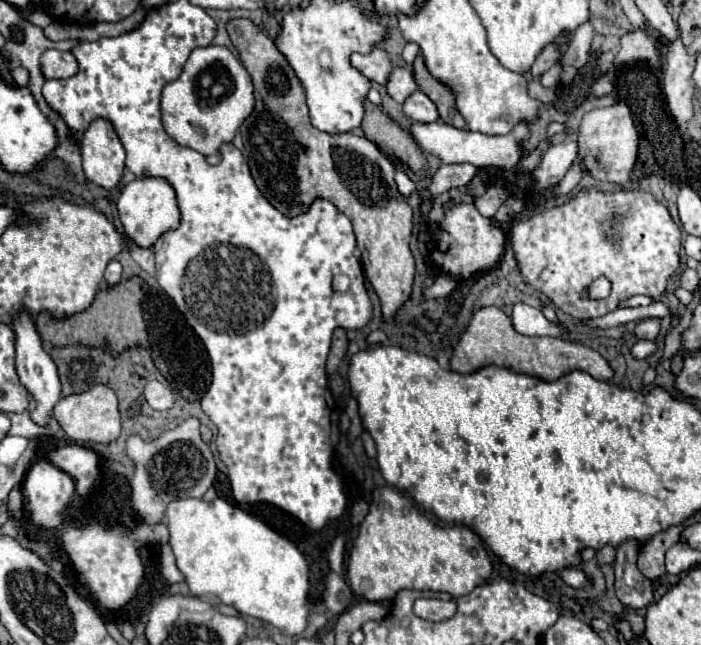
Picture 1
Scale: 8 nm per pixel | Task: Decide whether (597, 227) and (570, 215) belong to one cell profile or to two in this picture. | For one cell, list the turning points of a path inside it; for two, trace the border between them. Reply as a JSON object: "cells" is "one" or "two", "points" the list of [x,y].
{"cells":"one","points":[[594,224]]}

